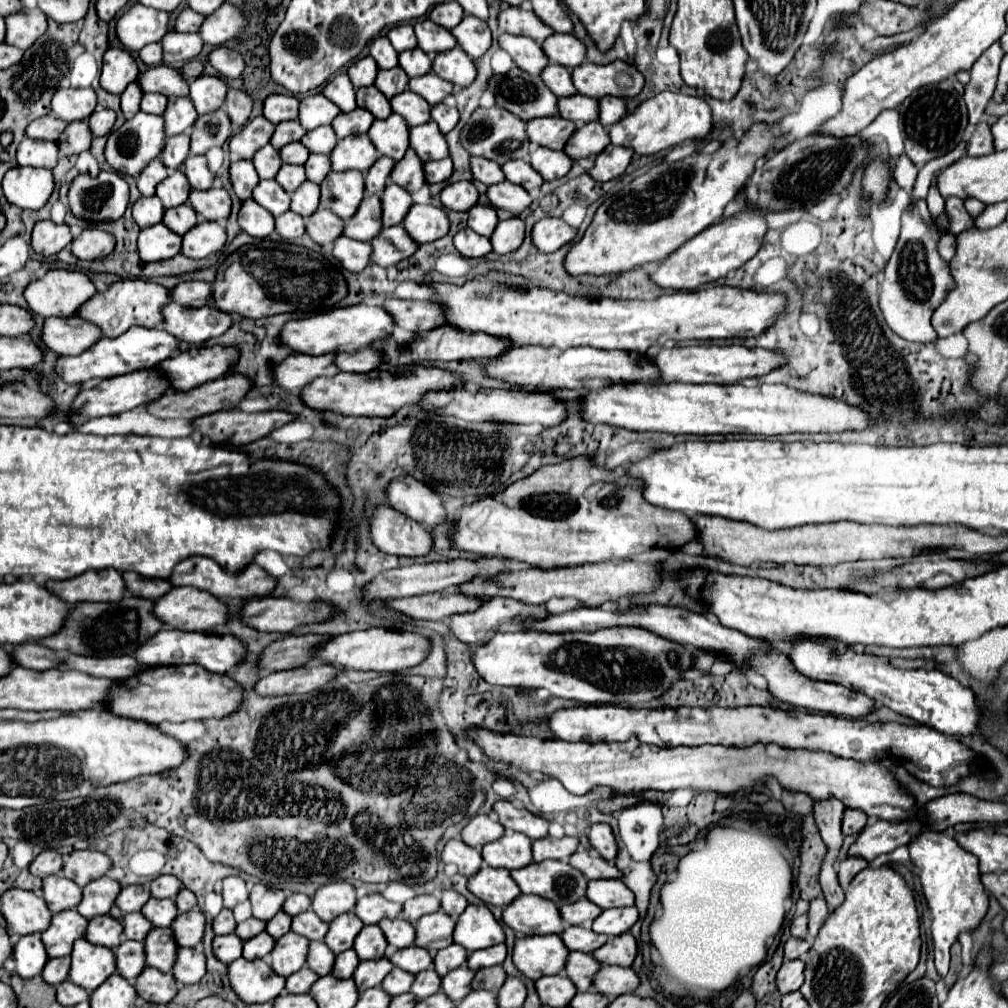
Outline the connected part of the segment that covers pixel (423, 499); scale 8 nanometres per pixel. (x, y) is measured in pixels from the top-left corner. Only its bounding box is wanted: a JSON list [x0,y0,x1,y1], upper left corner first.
[389,475,445,529]

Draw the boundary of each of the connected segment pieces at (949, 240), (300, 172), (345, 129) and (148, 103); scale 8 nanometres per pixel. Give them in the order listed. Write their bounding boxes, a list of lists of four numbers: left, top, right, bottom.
[[939,233,955,261],[275,165,307,193],[331,109,375,139],[141,93,167,115]]

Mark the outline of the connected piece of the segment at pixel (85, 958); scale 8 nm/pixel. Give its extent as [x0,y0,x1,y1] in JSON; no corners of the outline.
[69,937,117,991]

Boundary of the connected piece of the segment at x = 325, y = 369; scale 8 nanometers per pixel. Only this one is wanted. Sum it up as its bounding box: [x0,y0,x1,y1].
[273,353,339,393]

